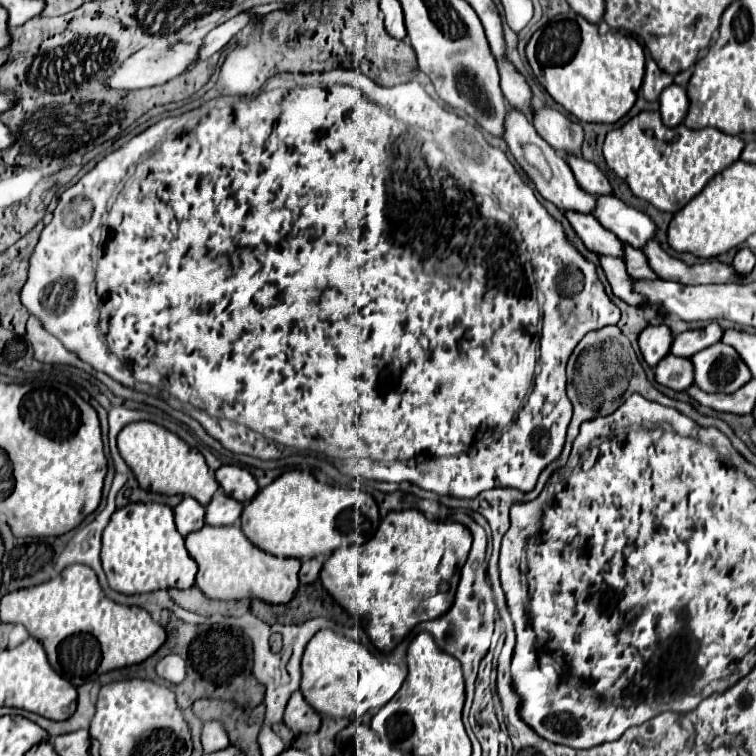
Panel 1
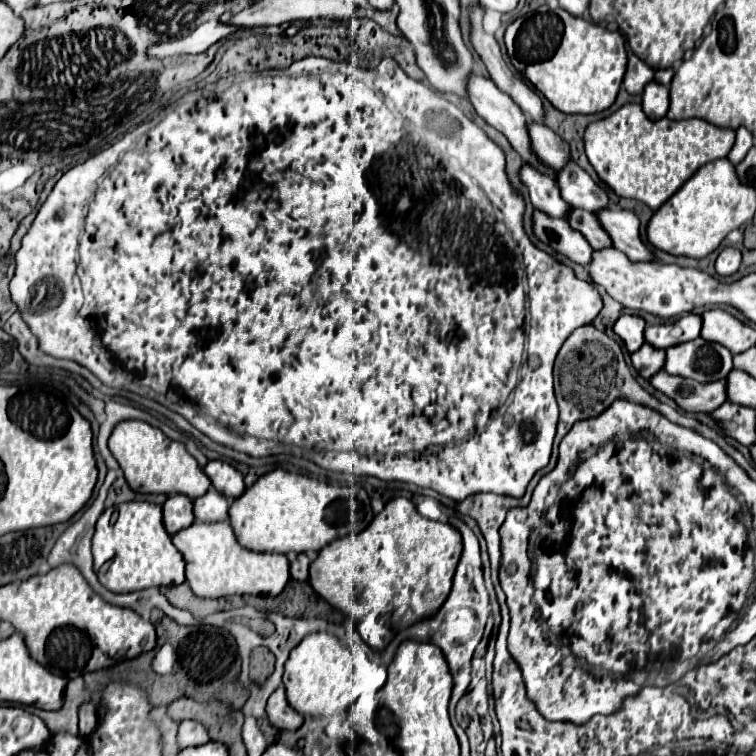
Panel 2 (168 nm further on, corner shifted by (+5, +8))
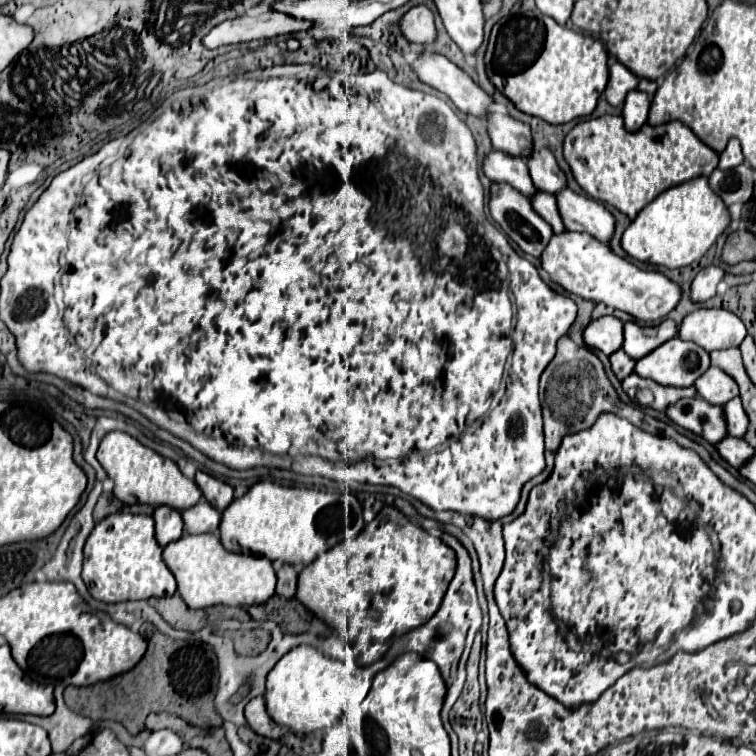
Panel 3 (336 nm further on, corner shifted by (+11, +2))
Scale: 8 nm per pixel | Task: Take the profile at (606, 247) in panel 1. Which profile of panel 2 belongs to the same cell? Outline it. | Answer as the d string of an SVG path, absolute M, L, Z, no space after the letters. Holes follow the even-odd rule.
M528 164L522 166L520 178L528 186L528 194L530 194L534 208L538 208L540 212L544 212L552 218L566 220L566 214L570 214L572 206L568 202L564 202L562 194L558 194L558 186L554 186L552 178L540 174L536 168L532 168Z

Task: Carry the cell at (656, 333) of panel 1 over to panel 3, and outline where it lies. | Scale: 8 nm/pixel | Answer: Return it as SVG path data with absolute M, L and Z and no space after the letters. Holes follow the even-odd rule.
M600 316L596 320L590 320L582 332L582 338L588 348L596 348L610 356L622 346L622 322L616 316Z

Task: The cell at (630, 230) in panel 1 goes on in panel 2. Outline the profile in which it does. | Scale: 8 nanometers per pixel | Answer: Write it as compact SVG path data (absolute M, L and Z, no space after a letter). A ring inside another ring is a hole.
M570 162L564 170L558 172L558 188L562 192L562 198L572 208L590 212L612 208L606 190L600 188L576 162Z

